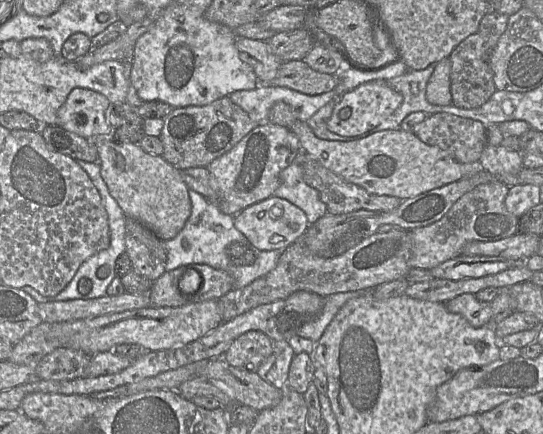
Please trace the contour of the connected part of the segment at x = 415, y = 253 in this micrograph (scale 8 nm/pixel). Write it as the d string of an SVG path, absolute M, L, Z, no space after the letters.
M498 181L481 184L461 196L438 221L410 230L412 253L410 268L429 269L461 255L463 247L471 241L496 241L518 233L519 218L505 206L509 187Z

